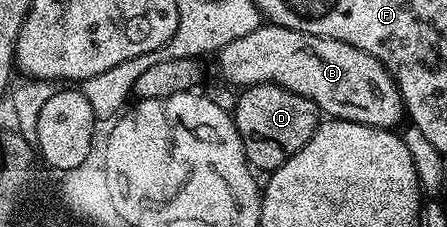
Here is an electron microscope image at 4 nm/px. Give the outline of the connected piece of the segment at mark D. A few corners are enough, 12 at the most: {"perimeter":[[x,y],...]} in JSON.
{"perimeter":[[274,83],[239,92],[244,155],[276,171],[314,137],[322,112]]}

